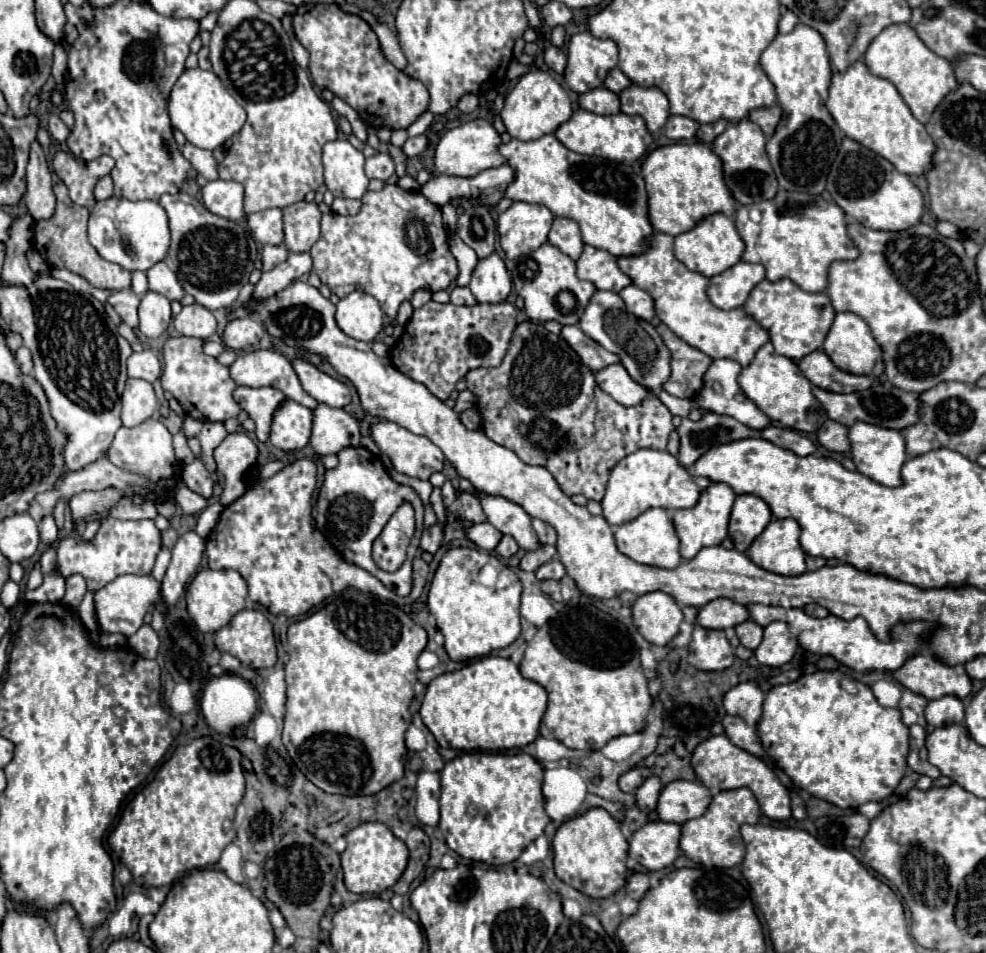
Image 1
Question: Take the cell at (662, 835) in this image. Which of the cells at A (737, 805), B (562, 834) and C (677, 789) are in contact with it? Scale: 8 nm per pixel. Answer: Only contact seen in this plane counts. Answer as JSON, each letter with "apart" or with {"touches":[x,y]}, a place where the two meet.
{"A":{"touches":[679,838]},"B":{"touches":[627,849]},"C":{"touches":[671,822]}}

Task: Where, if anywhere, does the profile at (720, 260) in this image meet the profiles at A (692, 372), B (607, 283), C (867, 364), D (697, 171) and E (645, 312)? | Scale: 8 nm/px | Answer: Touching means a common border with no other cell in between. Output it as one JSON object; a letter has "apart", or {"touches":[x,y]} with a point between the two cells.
{"A":"apart","B":"apart","C":"apart","D":{"touches":[702,220]},"E":"apart"}

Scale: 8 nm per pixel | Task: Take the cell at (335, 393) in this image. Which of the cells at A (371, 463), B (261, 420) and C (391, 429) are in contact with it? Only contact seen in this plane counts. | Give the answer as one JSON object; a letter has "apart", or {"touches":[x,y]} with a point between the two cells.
{"A":"apart","B":"apart","C":"apart"}

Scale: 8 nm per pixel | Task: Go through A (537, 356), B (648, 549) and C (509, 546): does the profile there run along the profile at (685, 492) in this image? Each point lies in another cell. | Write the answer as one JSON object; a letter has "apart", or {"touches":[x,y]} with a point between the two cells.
{"A":{"touches":[624,458]},"B":{"touches":[643,512]},"C":"apart"}

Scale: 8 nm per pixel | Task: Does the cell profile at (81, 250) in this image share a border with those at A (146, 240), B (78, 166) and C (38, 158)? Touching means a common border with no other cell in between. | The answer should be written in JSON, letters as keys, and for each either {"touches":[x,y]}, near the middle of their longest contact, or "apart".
{"A":{"touches":[98,252]},"B":{"touches":[70,197]},"C":{"touches":[55,204]}}

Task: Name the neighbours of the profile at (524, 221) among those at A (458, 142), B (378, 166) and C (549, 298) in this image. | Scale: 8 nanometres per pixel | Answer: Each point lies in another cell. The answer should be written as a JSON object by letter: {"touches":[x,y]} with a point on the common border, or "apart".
{"A":"apart","B":"apart","C":{"touches":[529,251]}}

